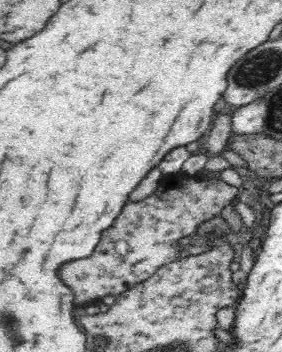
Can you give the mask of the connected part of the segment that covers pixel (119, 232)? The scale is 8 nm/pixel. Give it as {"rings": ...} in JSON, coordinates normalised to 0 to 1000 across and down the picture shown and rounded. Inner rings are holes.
{"rings":[[[635,486],[617,497],[582,503],[550,551],[489,574],[454,568],[404,634],[358,662],[355,685],[340,693],[323,727],[238,744],[209,761],[216,795],[230,801],[230,813],[255,824],[262,838],[262,869],[312,869],[369,841],[422,841],[457,815],[486,813],[507,795],[535,790],[557,773],[557,761],[635,739],[642,716],[649,716],[635,682],[663,676],[663,670],[681,673],[706,636],[784,608],[805,582],[823,580],[819,571],[840,557],[840,548],[844,534],[784,509],[720,511],[670,500],[652,486]]]}

